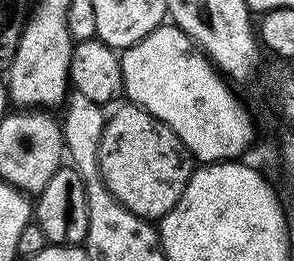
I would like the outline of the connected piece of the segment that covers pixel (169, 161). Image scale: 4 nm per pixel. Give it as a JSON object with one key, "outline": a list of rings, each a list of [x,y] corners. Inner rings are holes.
{"outline":[[[123,103],[119,107],[112,117],[110,114],[106,118],[103,127],[103,138],[99,144],[99,173],[109,191],[125,208],[133,211],[133,215],[155,223],[169,211],[173,211],[197,165],[190,151],[181,143],[181,139],[177,139],[174,131],[165,123],[161,123],[161,119],[149,115],[149,111],[145,111],[140,105]]]}

